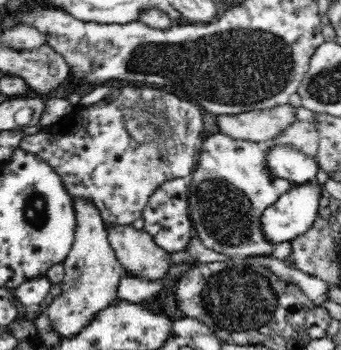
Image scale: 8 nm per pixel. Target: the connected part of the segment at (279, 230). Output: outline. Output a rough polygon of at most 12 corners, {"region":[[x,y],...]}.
{"region":[[317,180],[293,184],[262,215],[264,236],[281,244],[320,220]]}

